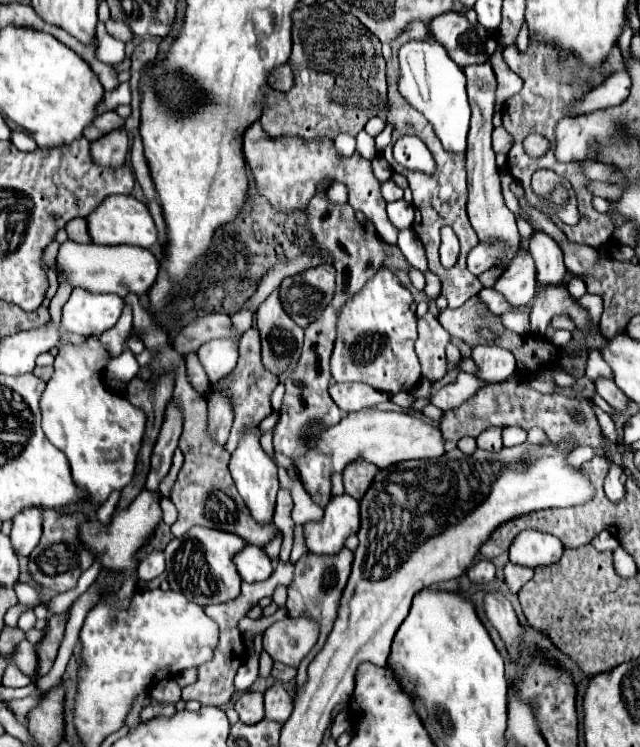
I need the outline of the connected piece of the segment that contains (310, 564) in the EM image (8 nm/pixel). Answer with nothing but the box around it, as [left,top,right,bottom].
[286,549,352,689]

